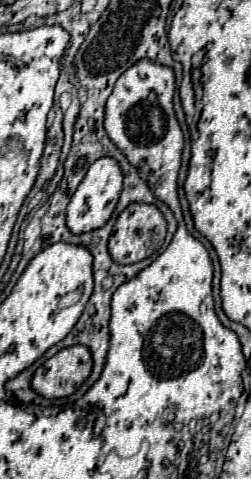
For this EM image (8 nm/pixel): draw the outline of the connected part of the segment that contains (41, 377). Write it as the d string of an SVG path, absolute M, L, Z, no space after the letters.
M72 345L58 351L40 365L32 379L32 389L48 399L72 395L90 375L90 349Z

